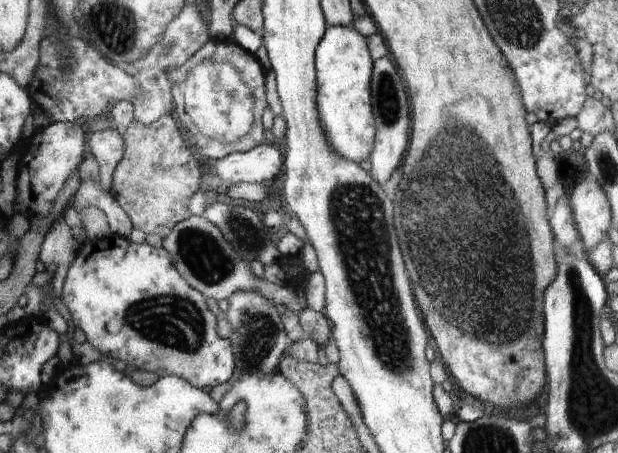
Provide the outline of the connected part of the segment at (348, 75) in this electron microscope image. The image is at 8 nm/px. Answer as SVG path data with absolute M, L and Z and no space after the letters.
M329 26L315 50L316 110L328 146L344 160L360 164L370 158L376 138L371 106L373 58L366 37L354 26Z

